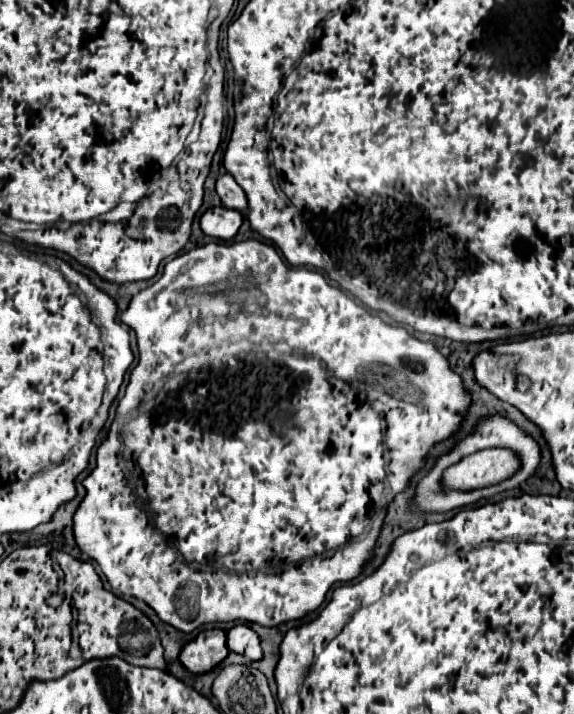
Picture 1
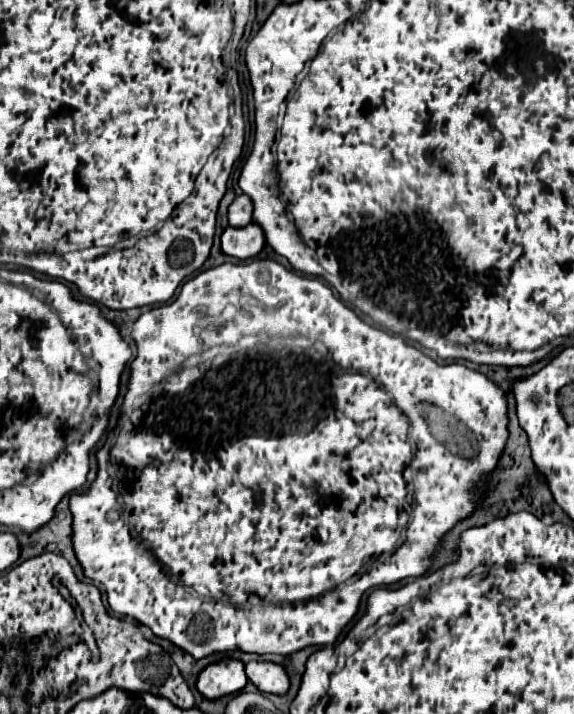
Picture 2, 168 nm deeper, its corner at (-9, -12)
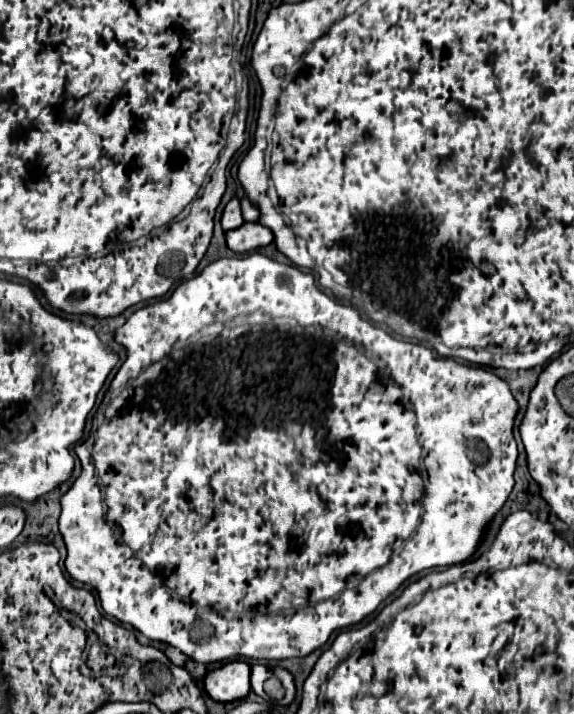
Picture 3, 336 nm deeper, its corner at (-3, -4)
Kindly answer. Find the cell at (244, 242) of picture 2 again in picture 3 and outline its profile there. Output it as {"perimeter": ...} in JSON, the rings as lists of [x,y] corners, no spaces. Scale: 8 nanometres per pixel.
{"perimeter":[[[245,222],[243,226],[225,232],[227,246],[237,252],[245,254],[249,250],[257,250],[261,246],[267,246],[273,240],[273,234],[269,228],[261,226],[259,222]]]}

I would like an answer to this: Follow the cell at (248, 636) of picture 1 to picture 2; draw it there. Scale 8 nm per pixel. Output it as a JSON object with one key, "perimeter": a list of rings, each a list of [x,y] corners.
{"perimeter":[[[249,662],[245,666],[249,680],[257,686],[259,692],[283,696],[289,690],[289,676],[287,672],[273,662]]]}

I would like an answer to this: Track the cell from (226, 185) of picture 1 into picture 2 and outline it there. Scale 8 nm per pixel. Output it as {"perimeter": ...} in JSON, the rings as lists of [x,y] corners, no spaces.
{"perimeter":[[[237,196],[233,200],[233,204],[229,206],[229,226],[233,228],[243,228],[247,224],[251,224],[253,216],[253,204],[249,200],[249,196]]]}

